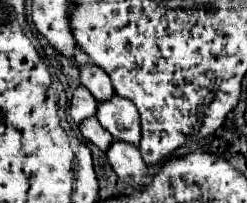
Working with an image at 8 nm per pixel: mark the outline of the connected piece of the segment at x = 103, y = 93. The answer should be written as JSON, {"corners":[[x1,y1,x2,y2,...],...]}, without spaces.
{"corners":[[80,64,80,82,92,92,98,102,106,102,114,94,110,78,96,64]]}

